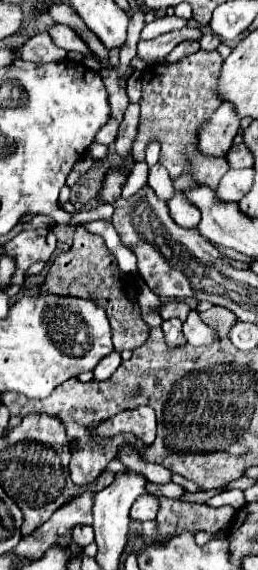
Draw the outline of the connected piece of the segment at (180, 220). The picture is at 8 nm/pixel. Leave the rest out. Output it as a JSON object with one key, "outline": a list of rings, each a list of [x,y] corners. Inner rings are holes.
{"outline":[[[176,190],[174,196],[166,202],[172,220],[178,226],[184,228],[196,228],[200,222],[200,210],[196,210],[196,206],[192,206],[192,202],[188,202],[188,198],[184,198],[184,192]]]}

